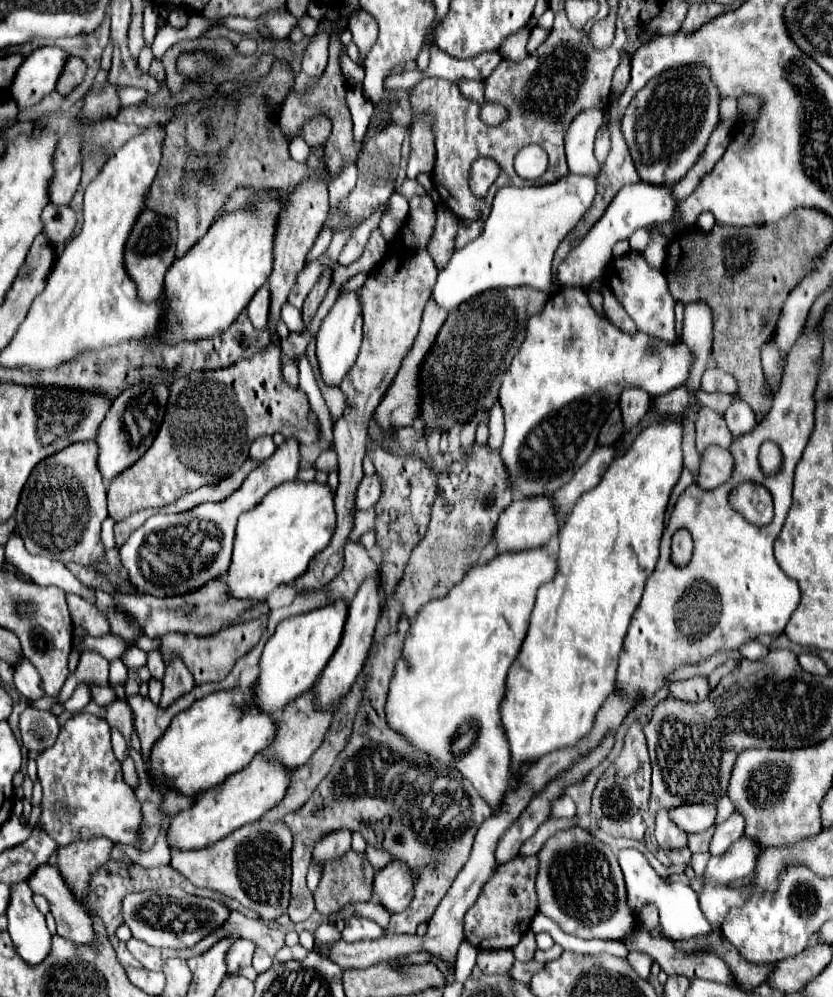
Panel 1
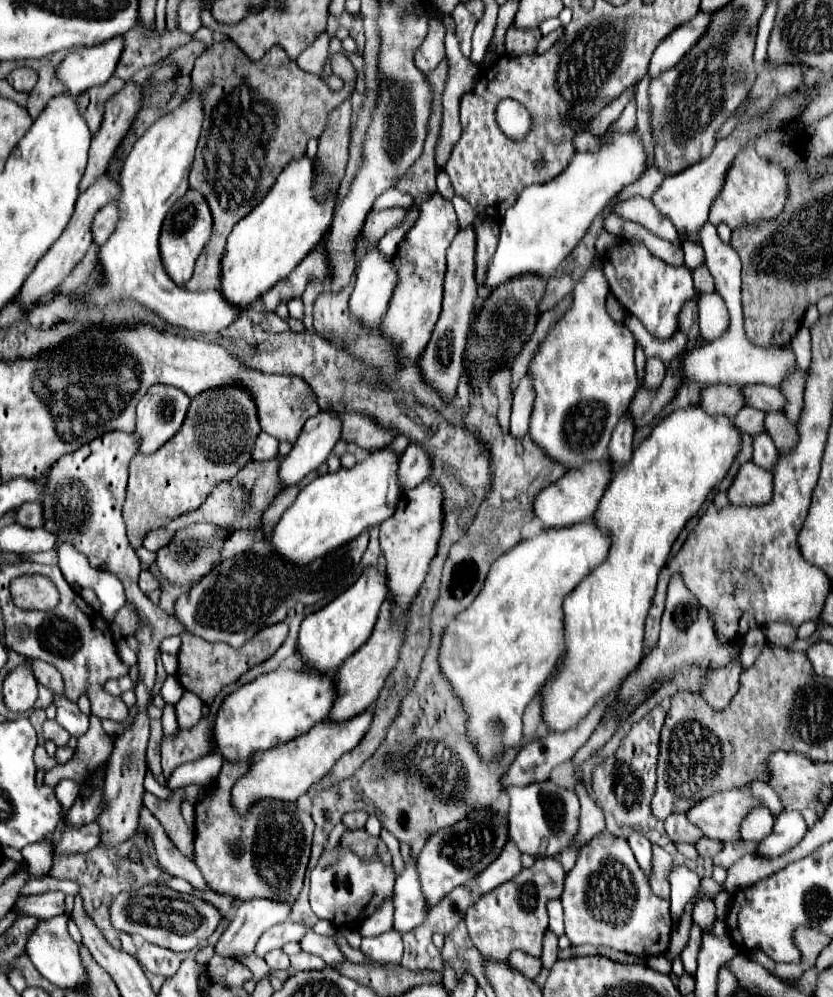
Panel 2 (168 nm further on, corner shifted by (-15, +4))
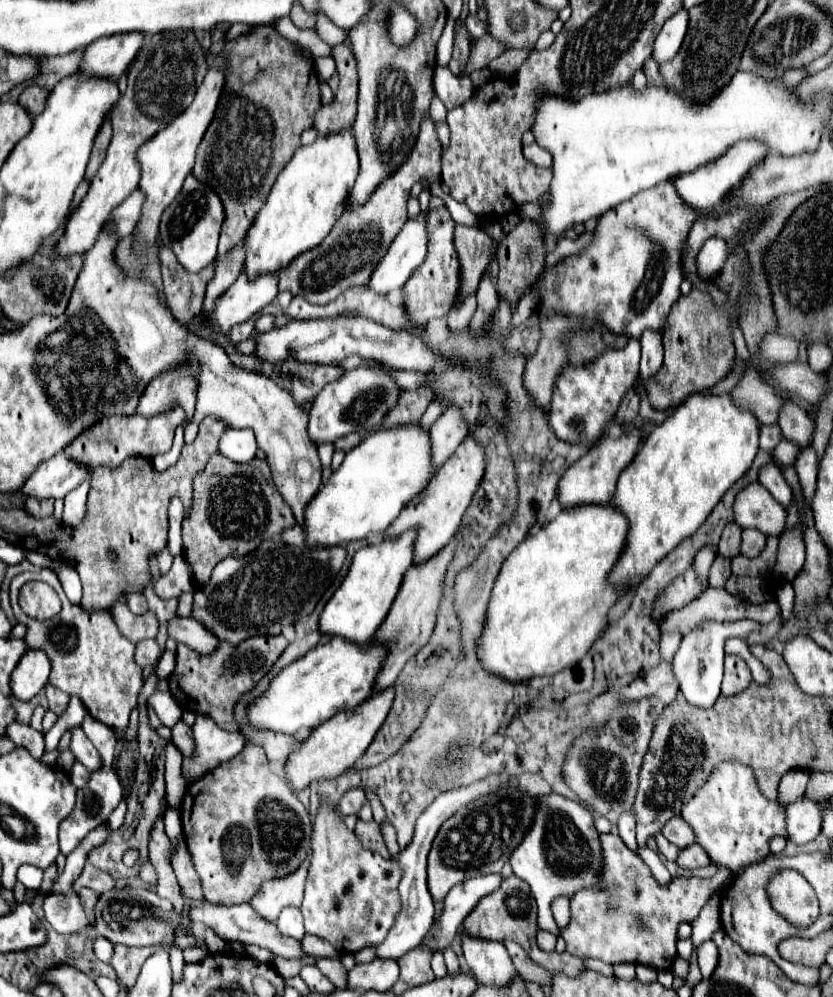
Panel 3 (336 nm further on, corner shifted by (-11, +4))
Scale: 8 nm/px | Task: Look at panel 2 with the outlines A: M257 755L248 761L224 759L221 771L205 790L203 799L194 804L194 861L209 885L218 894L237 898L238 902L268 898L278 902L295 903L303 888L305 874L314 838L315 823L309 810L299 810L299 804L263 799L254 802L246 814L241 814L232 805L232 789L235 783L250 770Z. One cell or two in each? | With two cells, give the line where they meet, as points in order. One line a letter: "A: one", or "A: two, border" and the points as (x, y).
A: one

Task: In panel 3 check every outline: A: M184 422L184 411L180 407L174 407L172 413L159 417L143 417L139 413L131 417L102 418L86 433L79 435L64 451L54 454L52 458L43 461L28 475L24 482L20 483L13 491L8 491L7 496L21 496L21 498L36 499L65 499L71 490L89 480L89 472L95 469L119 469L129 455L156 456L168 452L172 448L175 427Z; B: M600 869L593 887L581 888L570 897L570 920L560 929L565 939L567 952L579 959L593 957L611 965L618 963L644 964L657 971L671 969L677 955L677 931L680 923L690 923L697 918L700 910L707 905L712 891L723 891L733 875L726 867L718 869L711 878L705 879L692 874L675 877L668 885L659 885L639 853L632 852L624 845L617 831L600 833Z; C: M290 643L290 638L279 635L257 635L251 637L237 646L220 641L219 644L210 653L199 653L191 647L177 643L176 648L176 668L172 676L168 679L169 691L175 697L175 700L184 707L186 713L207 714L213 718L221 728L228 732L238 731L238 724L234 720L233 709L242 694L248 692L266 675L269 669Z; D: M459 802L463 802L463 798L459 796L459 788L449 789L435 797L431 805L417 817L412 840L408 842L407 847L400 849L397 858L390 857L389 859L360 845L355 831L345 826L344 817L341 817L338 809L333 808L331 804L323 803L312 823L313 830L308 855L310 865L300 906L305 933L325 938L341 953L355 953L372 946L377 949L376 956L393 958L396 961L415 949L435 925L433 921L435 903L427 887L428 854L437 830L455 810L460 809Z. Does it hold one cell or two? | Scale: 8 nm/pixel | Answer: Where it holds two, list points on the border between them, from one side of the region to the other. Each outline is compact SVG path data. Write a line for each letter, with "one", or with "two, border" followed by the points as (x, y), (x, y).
A: two, border (64, 450), (65, 454), (72, 461), (82, 465), (89, 471)
B: one
C: one
D: two, border (397, 858), (401, 872), (397, 884), (399, 908), (386, 935), (376, 947)

